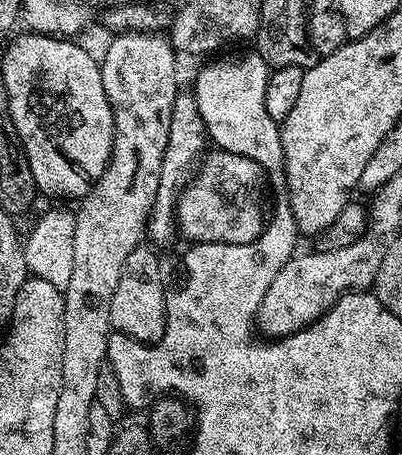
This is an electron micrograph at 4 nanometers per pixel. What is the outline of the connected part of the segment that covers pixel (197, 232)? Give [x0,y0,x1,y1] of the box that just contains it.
[175,149,266,245]

